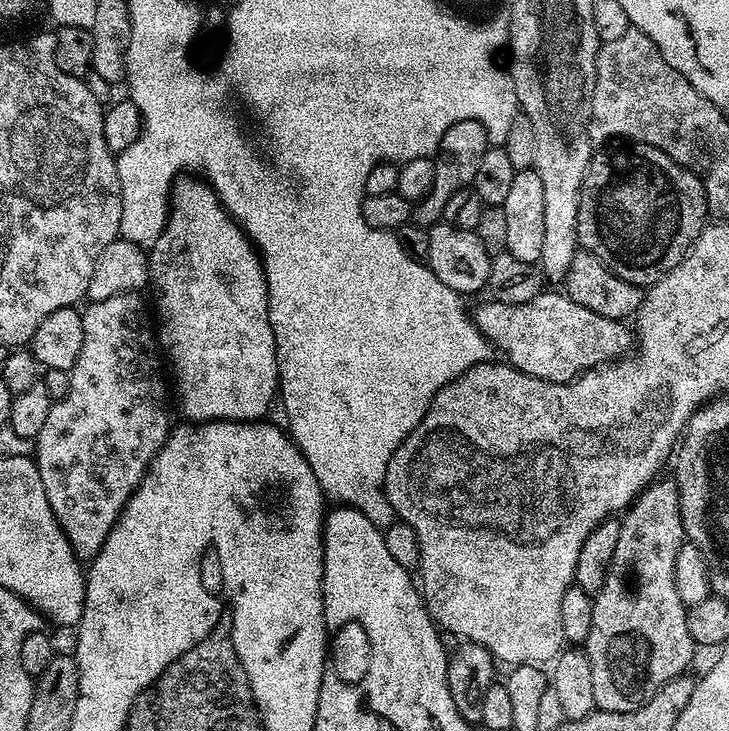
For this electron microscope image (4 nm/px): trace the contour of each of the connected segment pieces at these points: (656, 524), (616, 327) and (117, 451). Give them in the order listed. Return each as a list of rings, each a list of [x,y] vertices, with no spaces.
[[[657,478],[628,505],[620,520],[618,543],[614,546],[614,558],[606,570],[602,586],[592,596],[592,617],[586,651],[590,662],[590,675],[594,682],[594,702],[602,712],[638,710],[666,682],[687,673],[692,655],[698,646],[690,638],[686,627],[688,608],[678,596],[674,582],[674,562],[686,537],[680,517],[680,495],[675,479]]]
[[[560,290],[539,292],[530,298],[530,302],[521,304],[503,304],[491,298],[485,300],[485,304],[477,306],[476,312],[474,308],[478,330],[497,353],[508,355],[505,356],[507,363],[534,378],[564,384],[600,364],[611,364],[621,359],[634,344],[627,323],[602,318],[602,314],[578,306],[578,302]]]
[[[123,292],[112,298],[93,300],[88,309],[83,309],[82,350],[78,350],[78,362],[74,362],[69,372],[69,392],[53,403],[34,441],[34,459],[42,486],[46,486],[46,498],[50,498],[50,510],[54,510],[74,554],[82,562],[90,562],[100,553],[114,522],[170,431],[170,388],[164,385],[164,372],[160,369],[162,352],[142,297],[135,292]]]

